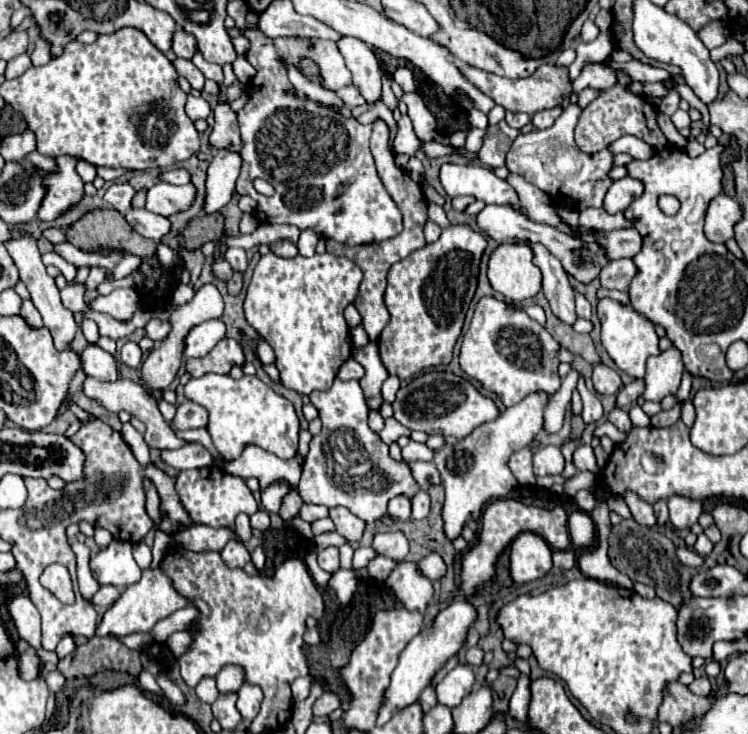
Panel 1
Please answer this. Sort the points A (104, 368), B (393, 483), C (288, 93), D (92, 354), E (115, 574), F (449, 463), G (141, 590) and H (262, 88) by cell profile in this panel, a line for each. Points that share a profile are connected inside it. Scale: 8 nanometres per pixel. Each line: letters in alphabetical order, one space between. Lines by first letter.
A D
B
C H
E
F
G

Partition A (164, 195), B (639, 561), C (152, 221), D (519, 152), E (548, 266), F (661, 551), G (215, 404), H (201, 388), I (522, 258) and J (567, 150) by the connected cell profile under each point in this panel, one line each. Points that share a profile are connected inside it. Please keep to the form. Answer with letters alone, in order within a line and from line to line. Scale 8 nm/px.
A
B F
C
D J
E
G H
I

